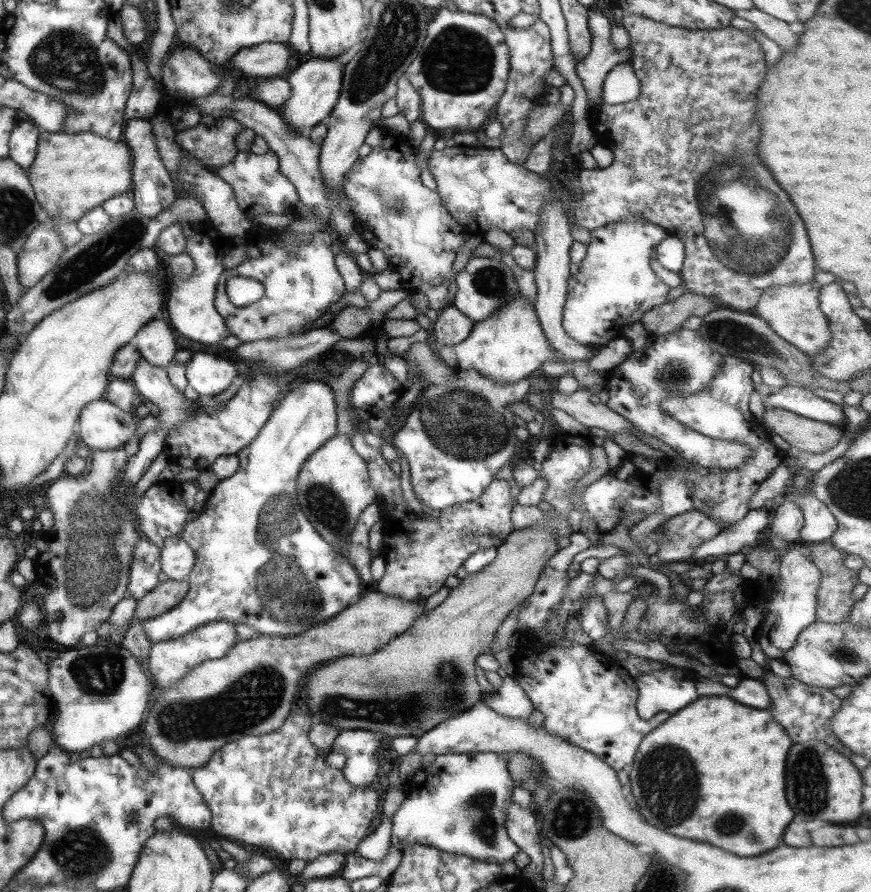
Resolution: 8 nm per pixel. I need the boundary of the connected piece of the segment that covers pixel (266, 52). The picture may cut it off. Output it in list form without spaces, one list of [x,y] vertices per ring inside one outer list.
[[[263,43],[237,51],[231,56],[229,67],[237,70],[244,78],[258,77],[269,79],[279,76],[279,74],[287,70],[289,58],[289,50],[283,43]]]

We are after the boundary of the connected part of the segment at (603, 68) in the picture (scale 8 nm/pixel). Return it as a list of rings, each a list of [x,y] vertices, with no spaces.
[[[589,8],[587,24],[591,34],[590,49],[585,58],[581,58],[582,60],[577,63],[575,71],[585,91],[588,115],[594,115],[592,106],[595,101],[601,100],[605,76],[613,66],[630,65],[632,59],[629,46],[621,50],[611,47],[610,29],[613,25],[611,20]]]

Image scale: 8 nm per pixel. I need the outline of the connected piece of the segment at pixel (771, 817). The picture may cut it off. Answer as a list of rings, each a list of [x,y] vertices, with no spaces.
[[[701,696],[693,704],[689,704],[687,708],[681,708],[679,712],[670,714],[657,728],[653,728],[651,732],[647,732],[643,736],[637,750],[635,750],[633,763],[627,769],[628,779],[631,782],[631,794],[633,794],[633,800],[639,806],[637,810],[640,816],[645,818],[647,824],[657,826],[659,830],[665,830],[665,832],[669,832],[673,836],[679,836],[679,838],[705,842],[705,844],[723,848],[723,850],[727,850],[735,856],[757,856],[757,854],[763,854],[763,852],[775,848],[781,842],[785,826],[793,818],[793,810],[789,808],[789,804],[785,800],[785,776],[783,776],[785,774],[785,756],[787,756],[791,745],[791,740],[783,732],[783,728],[771,718],[769,710],[747,708],[747,706],[743,706],[739,702],[733,702],[725,696]]]

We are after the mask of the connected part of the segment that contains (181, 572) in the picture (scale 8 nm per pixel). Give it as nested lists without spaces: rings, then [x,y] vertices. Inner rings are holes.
[[[180,535],[165,538],[160,549],[160,571],[168,579],[186,581],[194,563],[195,554]]]

